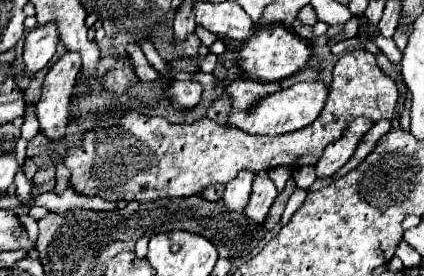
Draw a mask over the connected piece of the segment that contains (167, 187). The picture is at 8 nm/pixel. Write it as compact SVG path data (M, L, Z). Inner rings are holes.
M352 50L342 54L342 58L334 66L334 82L330 86L330 96L320 112L320 116L306 128L288 132L282 136L254 136L246 134L238 128L220 126L212 122L210 118L200 118L192 124L172 124L166 118L154 116L146 118L134 110L128 110L122 118L112 118L116 122L114 128L110 126L98 126L96 130L90 130L82 136L78 146L72 146L66 156L66 166L70 168L70 184L74 190L82 196L100 196L104 200L124 200L124 202L154 202L158 198L178 198L178 196L194 196L206 190L210 184L226 184L236 178L236 174L246 168L252 172L260 170L272 170L276 166L304 166L304 164L316 164L324 152L324 148L334 142L334 138L340 138L344 132L344 126L350 118L366 116L372 122L378 122L382 118L396 118L396 106L398 106L398 86L396 82L386 76L378 64L374 54L368 50Z

